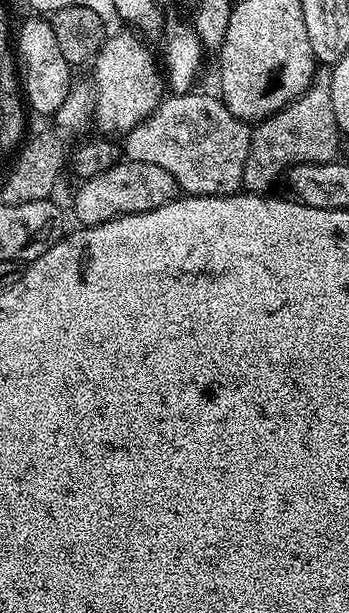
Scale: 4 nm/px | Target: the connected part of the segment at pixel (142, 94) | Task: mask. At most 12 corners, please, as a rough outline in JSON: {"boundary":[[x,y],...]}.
{"boundary":[[109,34],[90,67],[94,127],[127,133],[166,95],[153,48]]}

